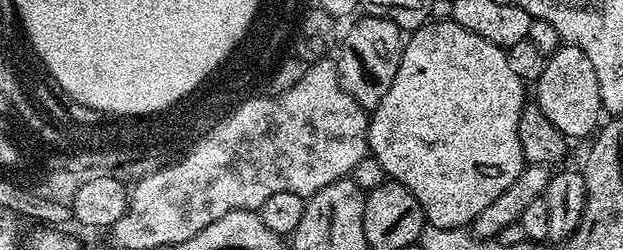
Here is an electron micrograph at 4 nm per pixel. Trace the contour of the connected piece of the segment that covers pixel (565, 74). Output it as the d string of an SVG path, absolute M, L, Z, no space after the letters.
M560 44L554 53L546 58L543 70L539 73L539 82L535 85L534 100L539 110L569 139L575 137L590 138L600 128L599 116L605 110L601 103L601 87L597 87L597 71L593 71L593 62L575 45Z

